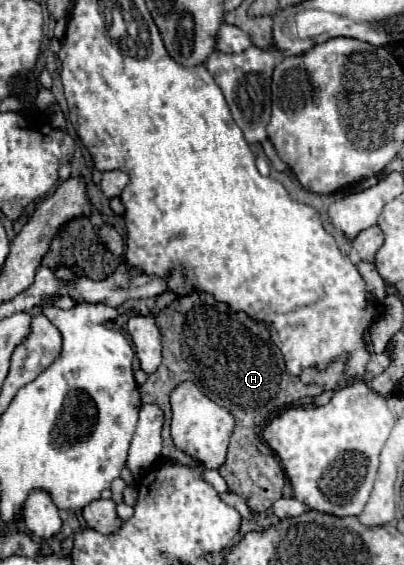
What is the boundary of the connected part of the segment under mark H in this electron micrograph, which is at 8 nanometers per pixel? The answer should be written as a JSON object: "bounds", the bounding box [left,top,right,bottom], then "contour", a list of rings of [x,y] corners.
{"bounds":[139,293,323,511],"contour":[[[191,293],[177,297],[167,309],[157,315],[157,325],[163,341],[163,361],[147,383],[139,387],[143,403],[155,403],[165,413],[163,423],[163,455],[175,459],[181,465],[197,467],[197,459],[179,451],[169,437],[171,409],[169,393],[183,381],[195,381],[201,391],[215,403],[229,407],[237,425],[231,435],[227,461],[217,469],[227,481],[229,493],[243,497],[253,511],[267,511],[273,501],[281,497],[286,477],[279,461],[263,455],[255,447],[257,427],[275,411],[287,409],[293,401],[309,395],[323,393],[317,385],[303,385],[299,377],[285,373],[281,351],[269,337],[265,323],[257,323],[245,313],[233,313],[225,303],[215,301],[209,293]]]}

